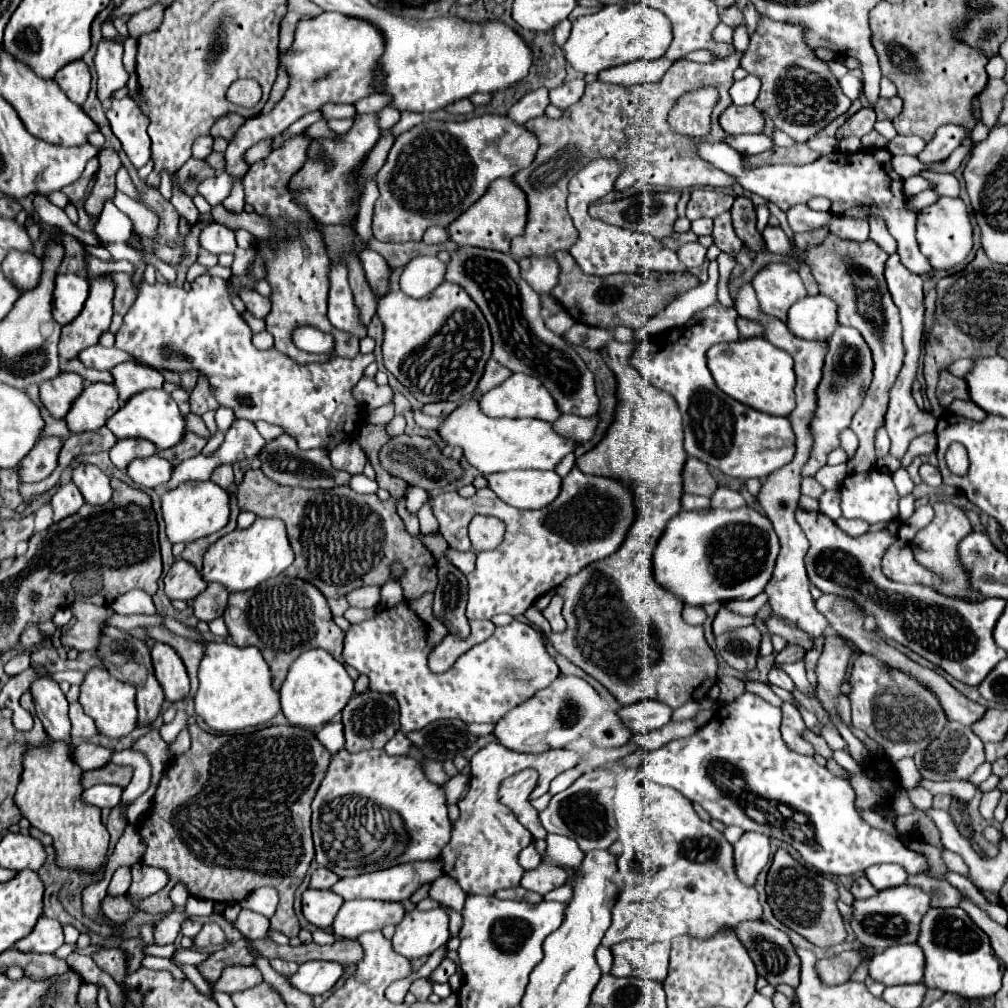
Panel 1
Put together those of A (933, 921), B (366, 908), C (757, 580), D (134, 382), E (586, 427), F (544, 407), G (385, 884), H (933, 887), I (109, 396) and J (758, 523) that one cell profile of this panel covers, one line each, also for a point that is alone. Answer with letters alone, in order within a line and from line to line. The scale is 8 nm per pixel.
A
B
C J
D
E
F
G
H
I

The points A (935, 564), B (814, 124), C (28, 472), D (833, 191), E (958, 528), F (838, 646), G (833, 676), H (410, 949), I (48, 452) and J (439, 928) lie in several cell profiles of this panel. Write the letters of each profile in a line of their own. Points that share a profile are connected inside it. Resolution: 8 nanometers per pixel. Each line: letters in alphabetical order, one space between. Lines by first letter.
A E
B
C I
D
F G
H J

